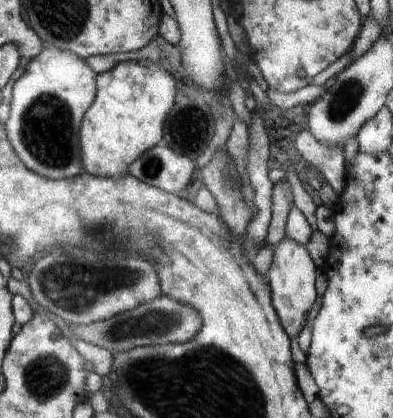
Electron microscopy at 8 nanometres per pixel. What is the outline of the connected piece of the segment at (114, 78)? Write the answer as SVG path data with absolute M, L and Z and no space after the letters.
M153 61L117 63L111 71L97 74L97 95L80 128L81 165L91 177L125 177L133 161L161 141L163 121L175 101L175 79Z

